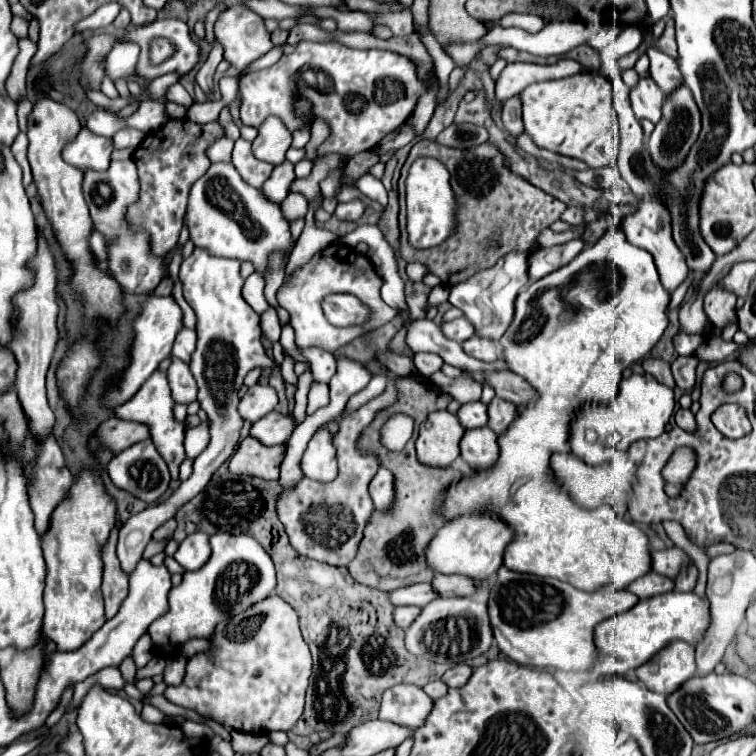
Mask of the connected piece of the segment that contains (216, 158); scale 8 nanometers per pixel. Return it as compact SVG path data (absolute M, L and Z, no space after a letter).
M220 138L218 142L214 142L214 146L210 146L208 156L212 162L230 162L232 148L234 148L234 142L230 138Z

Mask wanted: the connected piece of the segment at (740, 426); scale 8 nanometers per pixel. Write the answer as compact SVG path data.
M724 404L712 414L714 426L728 438L742 438L750 432L750 420L746 418L746 412L742 412L742 406L738 404Z

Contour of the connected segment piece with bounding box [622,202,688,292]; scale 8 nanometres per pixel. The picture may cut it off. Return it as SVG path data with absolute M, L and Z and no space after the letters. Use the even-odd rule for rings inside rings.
M642 202L638 212L624 218L622 230L634 246L640 246L654 256L654 264L658 268L660 282L668 292L674 292L688 278L688 270L686 270L686 262L682 258L682 252L678 250L678 246L674 246L674 240L670 234L670 214L666 214L666 210L662 210L662 206L658 206L658 202Z

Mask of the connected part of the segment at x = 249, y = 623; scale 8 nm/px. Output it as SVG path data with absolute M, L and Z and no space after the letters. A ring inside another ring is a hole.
M272 594L270 598L262 600L258 606L246 610L242 618L234 618L226 622L226 626L218 626L210 642L212 642L212 652L196 654L188 660L190 666L186 670L184 682L180 686L168 686L166 700L182 708L196 710L198 714L208 716L232 730L246 730L256 734L270 734L274 730L282 730L282 732L292 730L298 718L302 718L306 690L310 684L308 680L312 674L312 656L308 644L300 634L298 614L294 612L294 608L290 608L282 598Z

